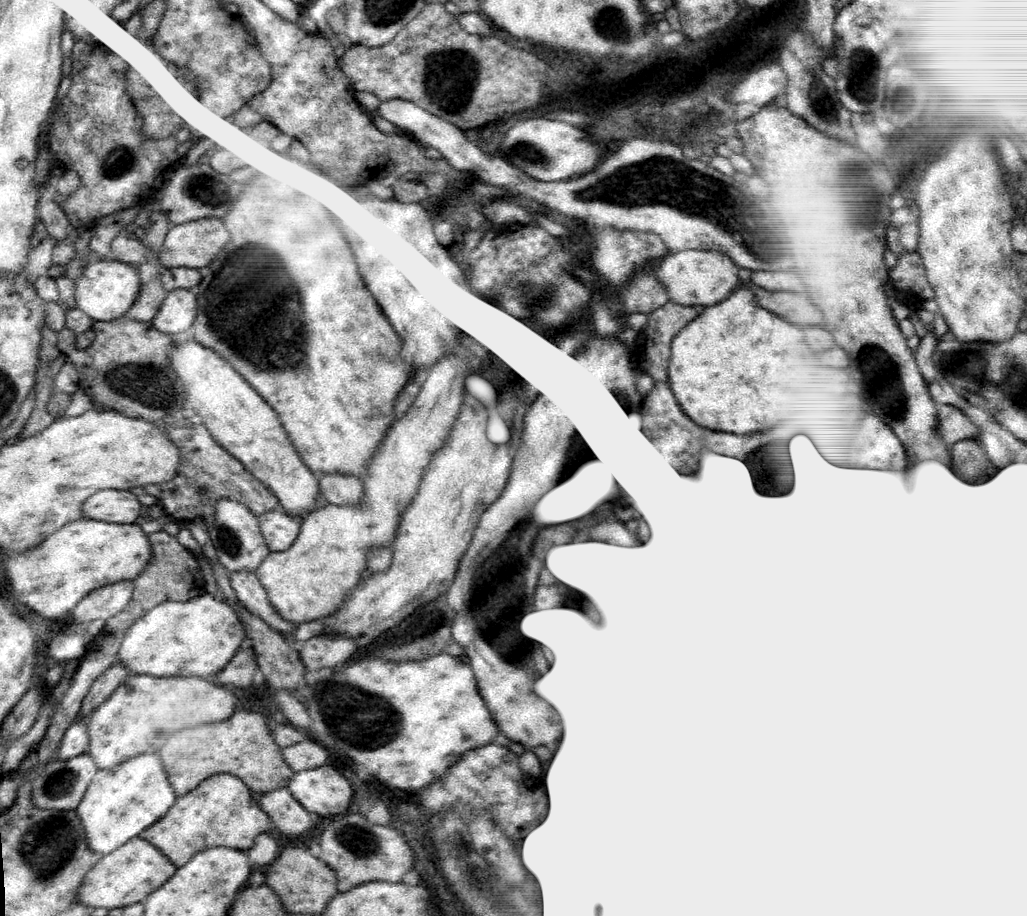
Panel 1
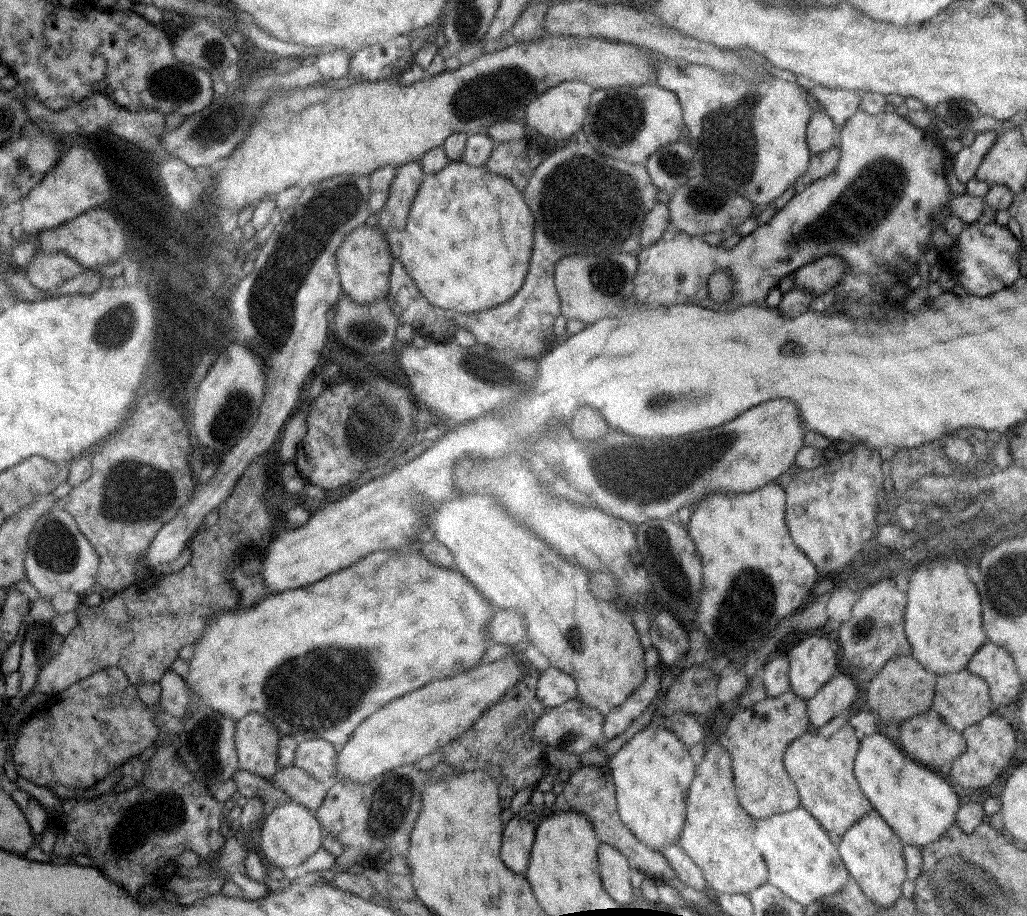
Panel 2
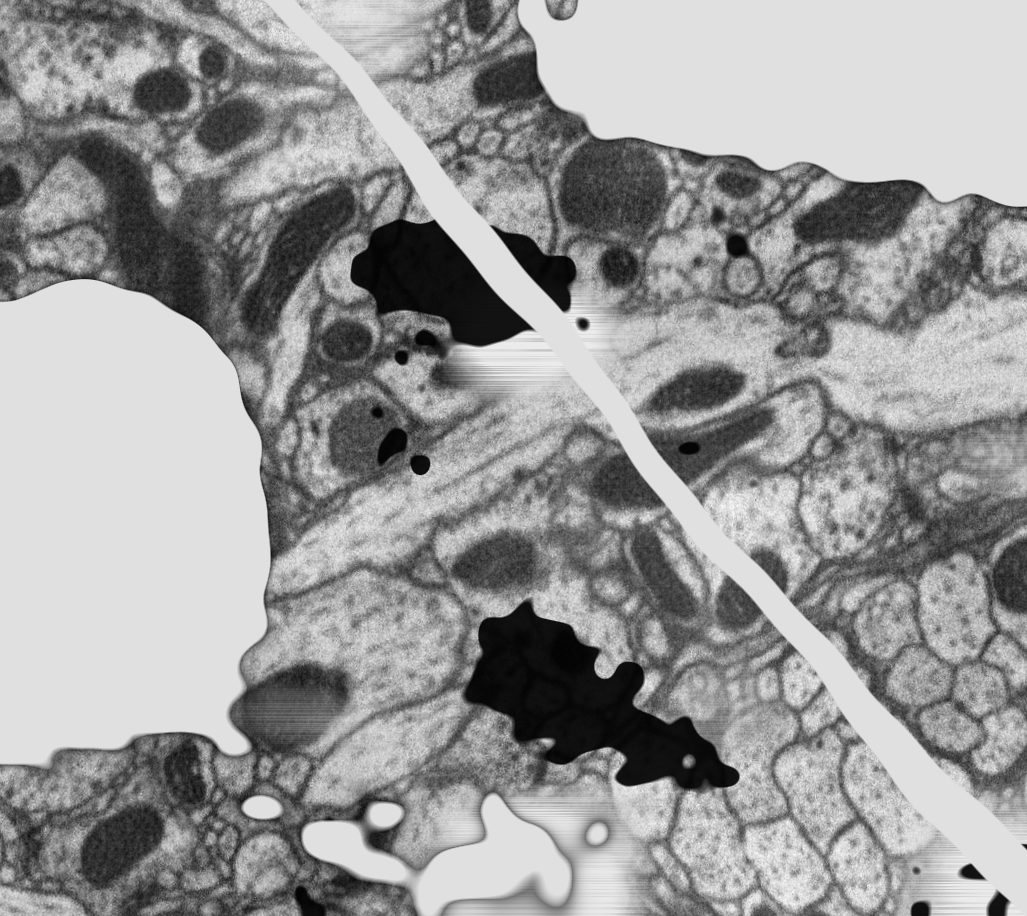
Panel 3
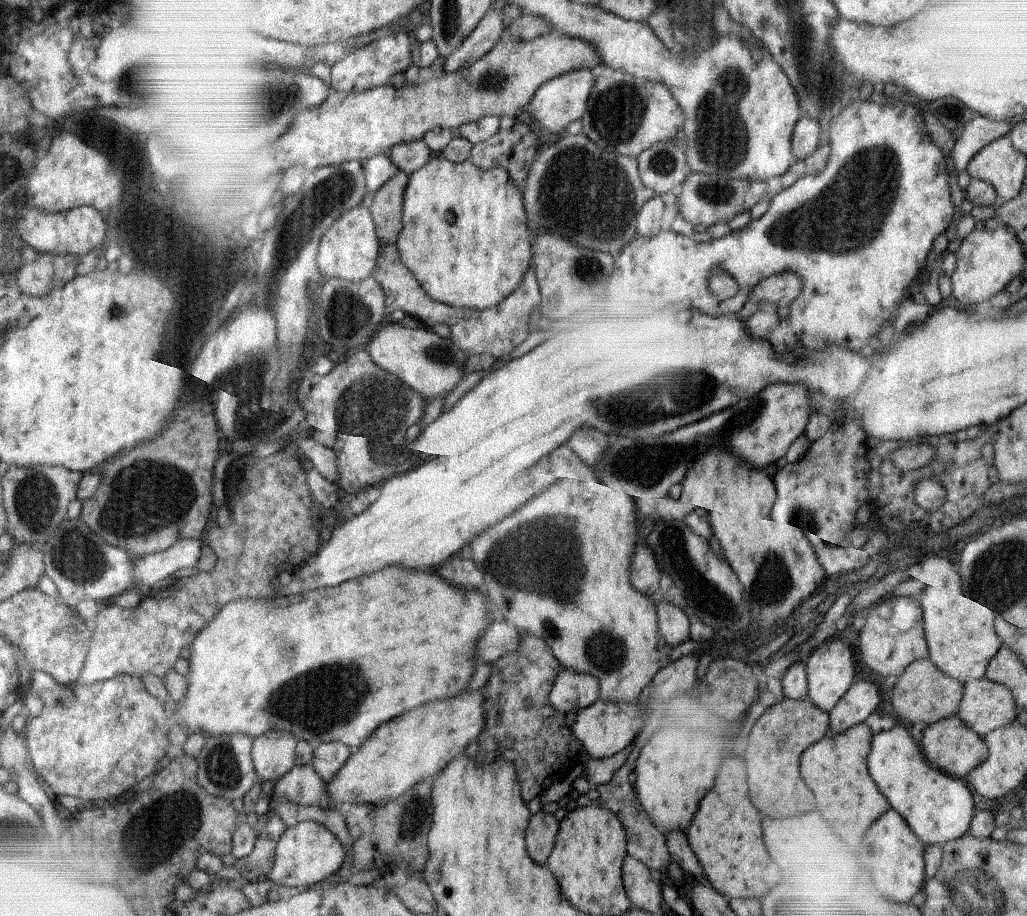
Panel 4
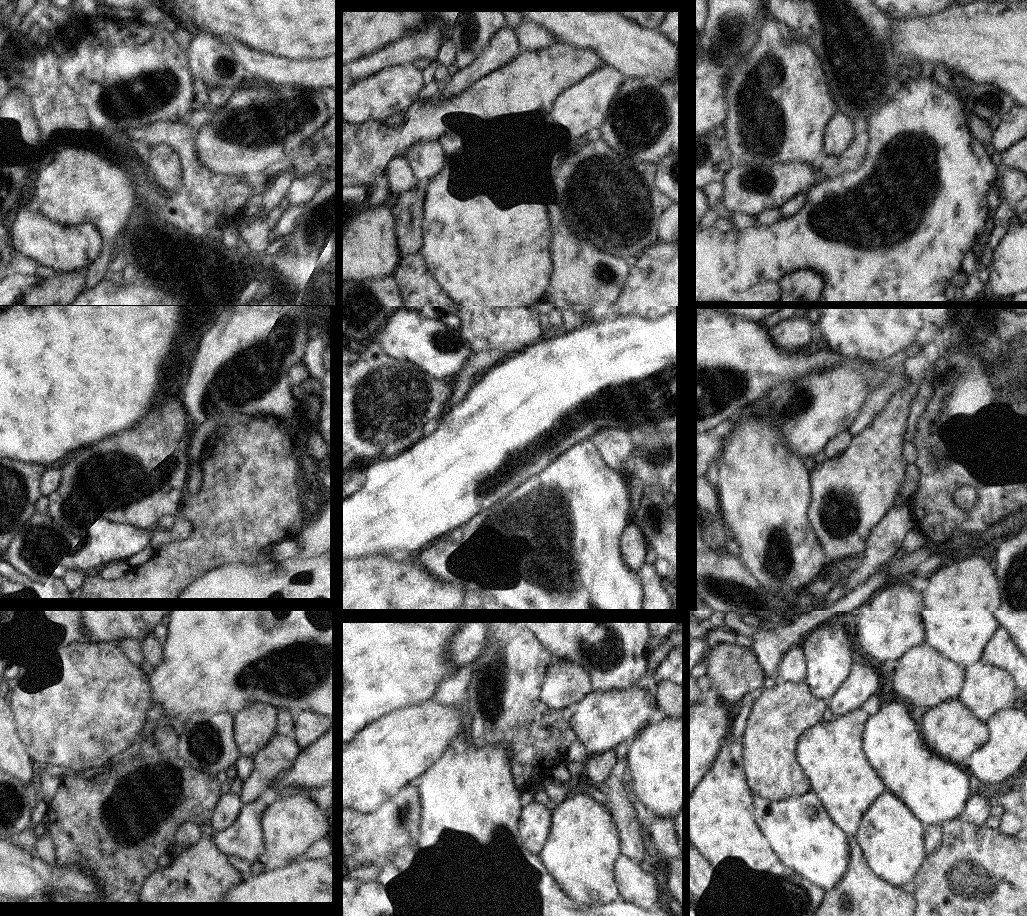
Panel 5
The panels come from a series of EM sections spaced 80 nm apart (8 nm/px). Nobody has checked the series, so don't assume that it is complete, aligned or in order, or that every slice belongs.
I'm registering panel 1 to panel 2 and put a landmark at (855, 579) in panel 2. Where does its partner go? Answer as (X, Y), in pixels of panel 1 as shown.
(410, 826)

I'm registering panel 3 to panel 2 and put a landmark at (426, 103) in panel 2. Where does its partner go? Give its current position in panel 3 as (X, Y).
(437, 94)

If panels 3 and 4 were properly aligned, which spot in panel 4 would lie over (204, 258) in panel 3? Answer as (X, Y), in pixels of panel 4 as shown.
(204, 240)

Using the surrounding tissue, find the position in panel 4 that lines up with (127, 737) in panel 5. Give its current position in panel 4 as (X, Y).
(146, 767)

